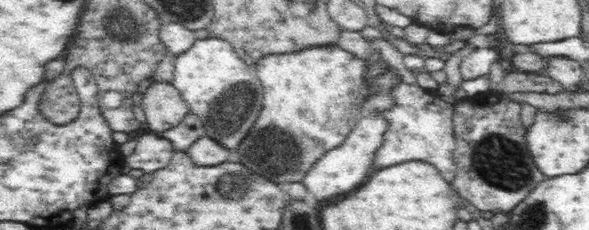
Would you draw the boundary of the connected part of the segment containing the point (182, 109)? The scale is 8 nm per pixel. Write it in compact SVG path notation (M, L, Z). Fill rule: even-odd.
M155 81L143 93L145 127L155 134L174 128L190 114L188 103L173 83Z

